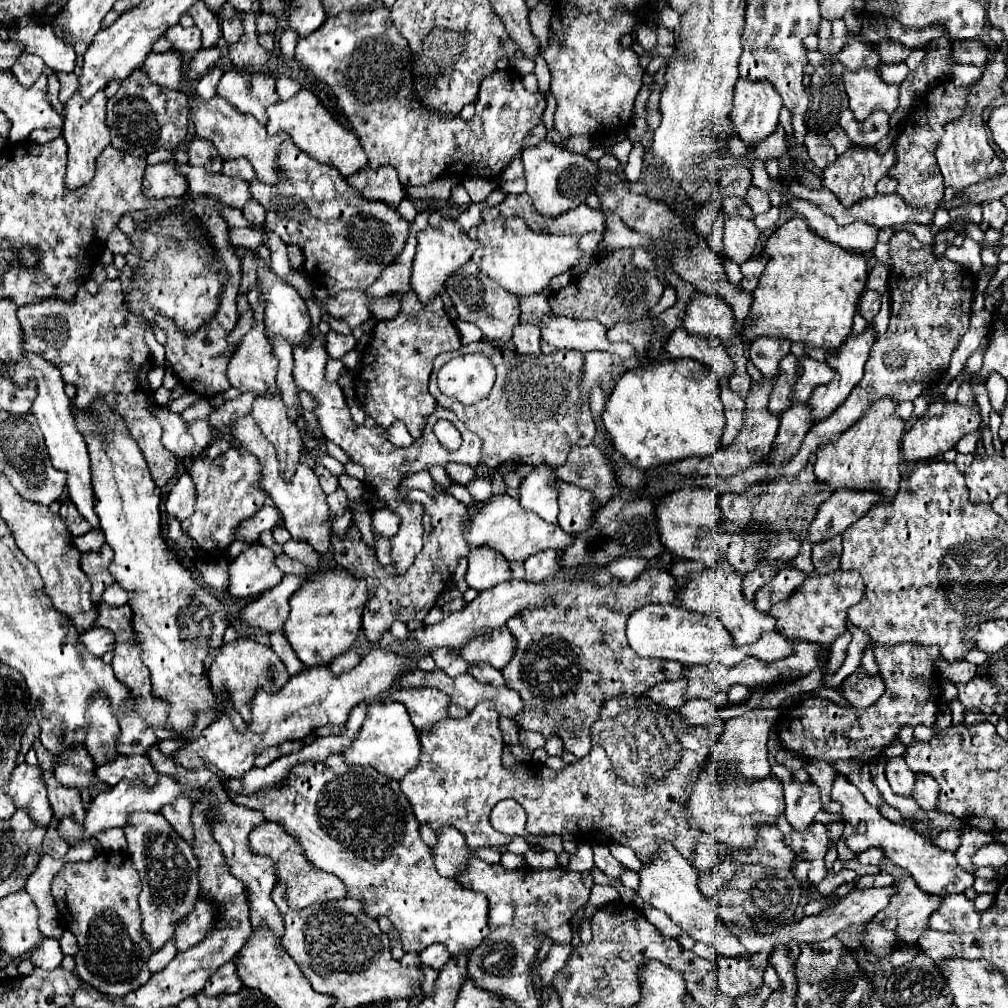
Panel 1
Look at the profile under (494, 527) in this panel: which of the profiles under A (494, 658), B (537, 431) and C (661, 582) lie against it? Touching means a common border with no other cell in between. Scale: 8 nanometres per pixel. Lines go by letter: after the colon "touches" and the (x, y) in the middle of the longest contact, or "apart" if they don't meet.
A: apart
B: apart
C: touches (541, 551)

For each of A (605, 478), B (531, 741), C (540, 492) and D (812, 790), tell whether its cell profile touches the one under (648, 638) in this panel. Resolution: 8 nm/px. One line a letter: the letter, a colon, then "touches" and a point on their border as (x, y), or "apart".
A: apart
B: apart
C: apart
D: apart

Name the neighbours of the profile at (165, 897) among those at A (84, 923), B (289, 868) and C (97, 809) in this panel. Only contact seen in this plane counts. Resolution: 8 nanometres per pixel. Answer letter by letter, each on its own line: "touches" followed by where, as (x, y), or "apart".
A: touches (138, 901)
B: apart
C: touches (146, 812)

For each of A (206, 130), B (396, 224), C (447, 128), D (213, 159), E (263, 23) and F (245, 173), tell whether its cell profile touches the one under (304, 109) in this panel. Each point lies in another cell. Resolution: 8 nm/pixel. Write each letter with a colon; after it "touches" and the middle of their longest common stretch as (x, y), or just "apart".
A: touches (277, 132)
B: touches (316, 159)
C: touches (360, 144)
D: apart
E: apart
F: apart

